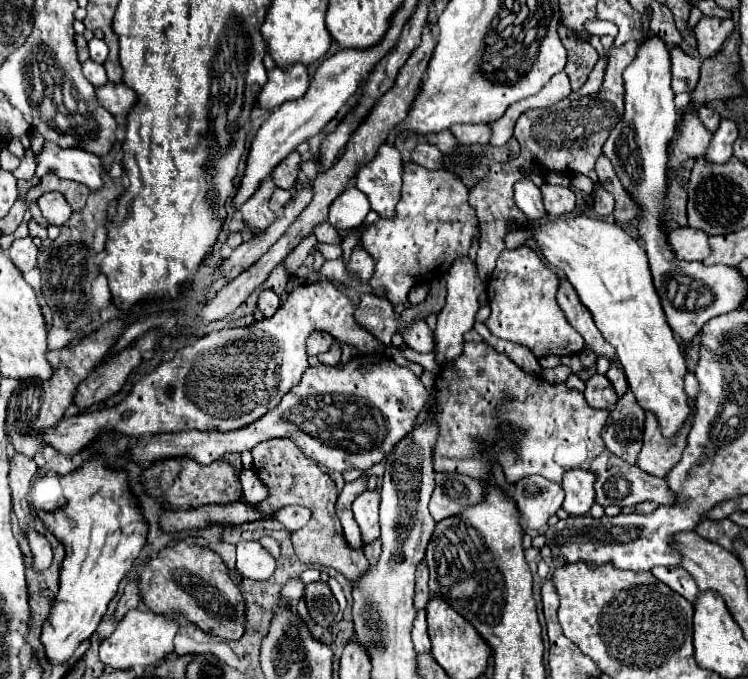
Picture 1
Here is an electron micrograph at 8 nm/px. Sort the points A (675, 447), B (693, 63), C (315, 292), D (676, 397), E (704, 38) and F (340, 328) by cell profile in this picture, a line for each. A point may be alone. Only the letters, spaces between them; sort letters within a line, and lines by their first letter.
A
B
C F
D
E

